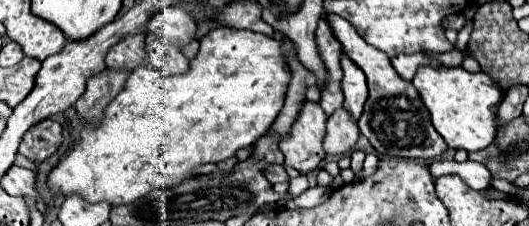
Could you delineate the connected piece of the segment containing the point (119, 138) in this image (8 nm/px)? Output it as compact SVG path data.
M234 27L212 29L208 35L204 35L200 39L200 49L198 49L196 57L190 59L190 67L188 67L186 73L182 73L182 75L164 75L162 71L158 71L158 69L154 69L150 65L144 65L144 67L132 71L126 85L124 85L124 91L106 107L102 125L100 127L92 127L88 123L84 125L82 141L70 151L68 157L64 157L60 161L60 165L56 169L52 169L52 173L48 175L48 187L60 189L64 197L72 195L72 193L78 193L80 197L84 197L90 203L110 201L112 205L126 205L126 203L132 203L132 201L144 197L144 193L150 193L152 189L178 185L182 179L192 177L192 171L196 167L200 167L204 163L218 163L218 161L224 161L228 157L234 157L234 153L238 149L250 147L256 139L260 139L272 127L272 123L276 121L276 117L278 117L278 113L282 109L286 89L288 89L288 83L290 83L290 75L292 75L292 71L288 67L288 59L286 59L284 51L282 51L282 41L278 37L268 37L264 33L254 33L254 31L248 31L248 29L234 29Z

